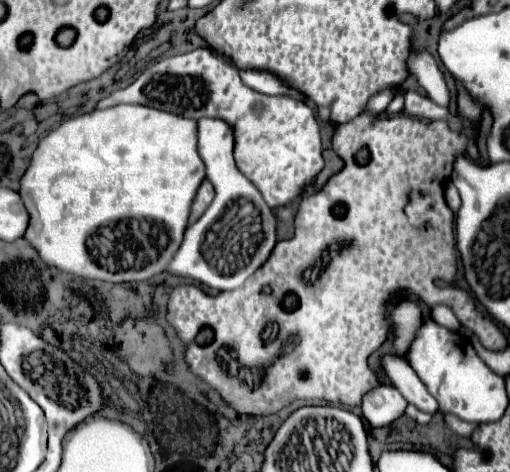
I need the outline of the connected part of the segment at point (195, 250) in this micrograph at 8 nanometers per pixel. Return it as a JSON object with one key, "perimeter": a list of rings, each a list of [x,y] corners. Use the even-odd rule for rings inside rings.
{"perimeter":[[[214,118],[198,120],[198,152],[206,164],[206,176],[214,184],[216,198],[208,206],[208,210],[200,216],[200,220],[188,226],[184,242],[166,270],[176,276],[198,280],[208,288],[220,292],[242,286],[246,278],[252,276],[268,260],[276,244],[276,216],[272,208],[266,202],[262,202],[260,190],[244,174],[240,174],[240,170],[234,164],[232,150],[234,150],[234,130],[230,124]],[[224,220],[230,220],[230,228],[222,230],[222,234],[218,236],[222,240],[218,240],[218,244],[206,246],[212,224]],[[232,220],[244,220],[244,226],[234,236],[232,236]],[[206,248],[216,248],[216,250],[206,250]]]}

